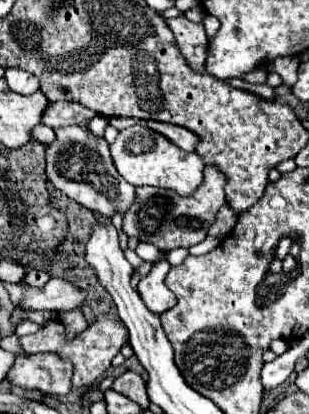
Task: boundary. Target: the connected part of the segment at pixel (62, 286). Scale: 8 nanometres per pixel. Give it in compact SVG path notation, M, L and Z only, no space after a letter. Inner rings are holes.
M24 279L20 281L20 285L26 289L18 305L22 311L36 311L36 309L48 309L56 313L70 311L80 307L86 299L84 291L80 291L78 287L74 287L64 279L50 279L42 289L30 287Z

